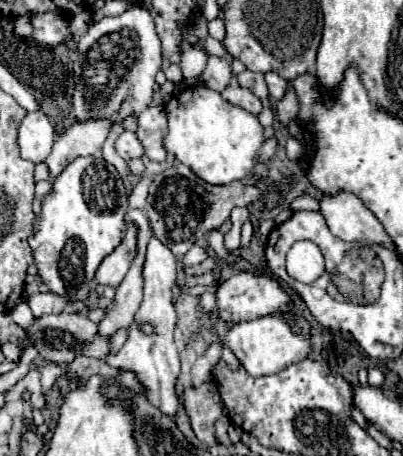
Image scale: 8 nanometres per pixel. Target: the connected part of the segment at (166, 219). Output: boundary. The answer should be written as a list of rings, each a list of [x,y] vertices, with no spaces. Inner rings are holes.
[[[175,162],[171,168],[163,170],[161,174],[157,174],[149,186],[149,196],[147,196],[147,202],[145,202],[145,212],[149,216],[149,224],[151,224],[151,230],[153,234],[177,256],[177,258],[183,258],[187,254],[187,250],[201,238],[201,234],[209,234],[213,230],[217,230],[231,214],[231,210],[235,206],[249,206],[251,202],[259,200],[263,194],[259,188],[255,186],[245,186],[241,182],[231,182],[227,186],[211,186],[207,184],[205,180],[201,180],[199,176],[195,176],[191,172],[191,168],[187,168],[185,164],[181,162]]]

